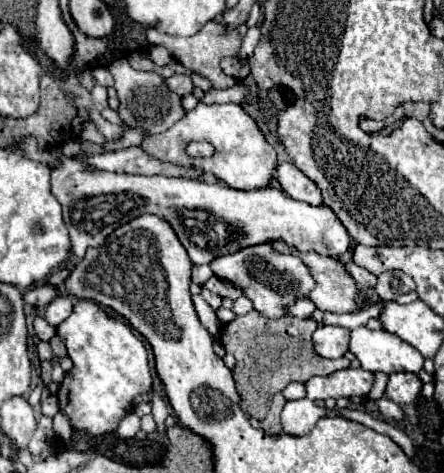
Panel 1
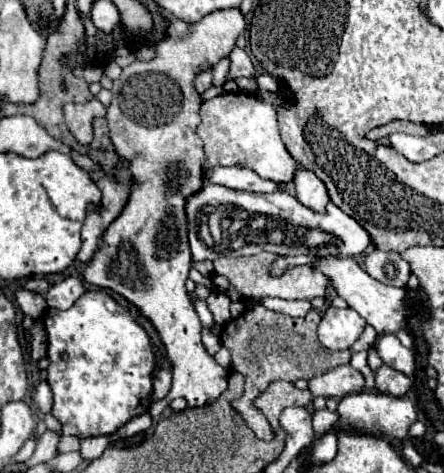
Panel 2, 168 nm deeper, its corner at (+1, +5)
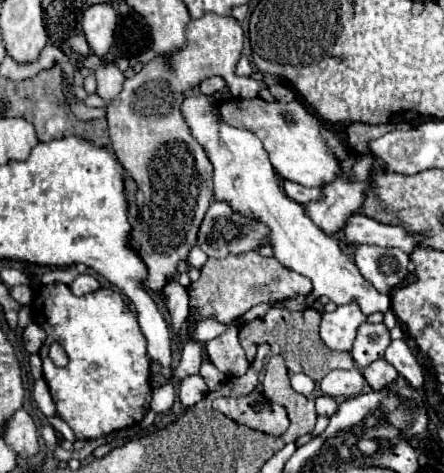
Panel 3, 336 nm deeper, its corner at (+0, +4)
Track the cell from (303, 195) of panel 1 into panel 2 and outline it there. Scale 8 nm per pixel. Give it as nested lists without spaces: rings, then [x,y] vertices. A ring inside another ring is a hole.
[[[299,169],[295,173],[293,183],[295,183],[295,197],[299,203],[313,209],[315,213],[325,213],[327,203],[331,203],[329,191],[327,191],[325,183],[313,171]]]

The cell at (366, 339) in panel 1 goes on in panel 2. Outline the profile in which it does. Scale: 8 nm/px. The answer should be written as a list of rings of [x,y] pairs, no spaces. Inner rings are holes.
[[[387,333],[383,335],[379,341],[377,341],[377,349],[379,349],[379,357],[383,359],[385,365],[405,373],[405,375],[411,375],[413,369],[415,369],[415,357],[413,353],[401,345],[401,341]]]

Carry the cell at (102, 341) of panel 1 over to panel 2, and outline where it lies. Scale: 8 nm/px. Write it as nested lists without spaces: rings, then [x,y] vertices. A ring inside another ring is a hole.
[[[104,289],[86,291],[71,309],[47,309],[43,313],[43,323],[47,329],[49,343],[49,367],[47,383],[53,391],[53,409],[51,413],[63,425],[65,435],[75,435],[79,439],[109,435],[123,427],[129,419],[147,413],[151,407],[151,371],[153,371],[153,353],[149,345],[147,331],[131,317],[129,309],[121,307]],[[85,317],[85,319],[83,319]],[[101,317],[101,319],[99,319]],[[61,353],[67,353],[69,359],[63,361]]]

